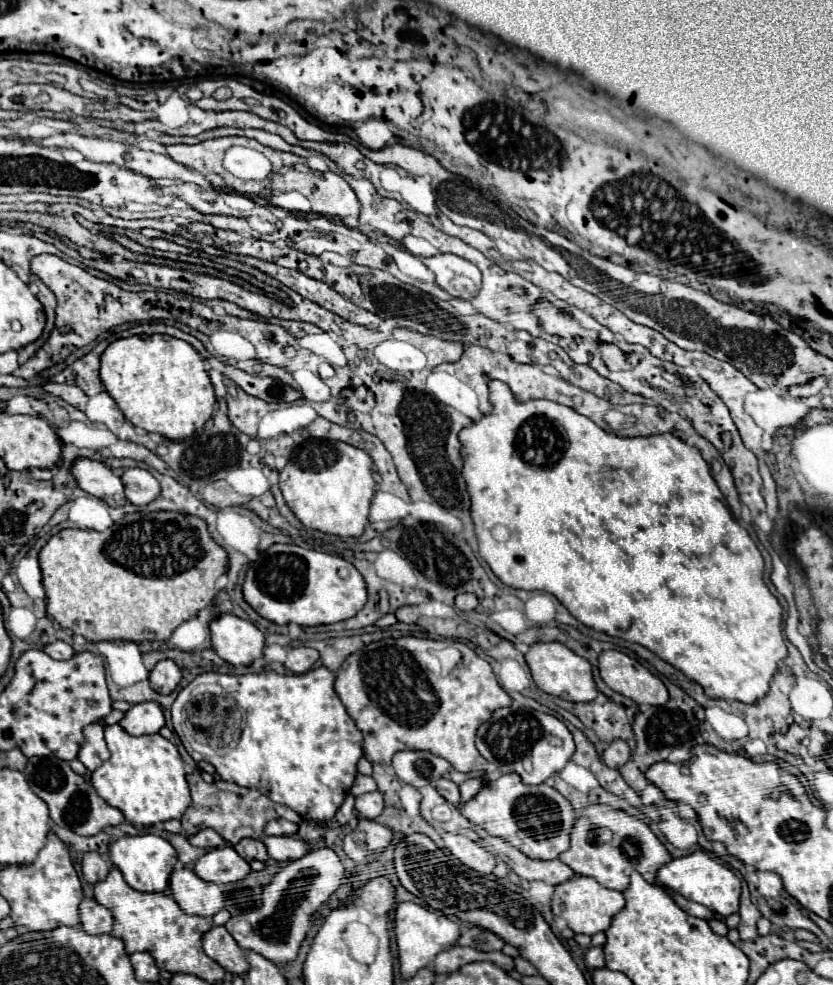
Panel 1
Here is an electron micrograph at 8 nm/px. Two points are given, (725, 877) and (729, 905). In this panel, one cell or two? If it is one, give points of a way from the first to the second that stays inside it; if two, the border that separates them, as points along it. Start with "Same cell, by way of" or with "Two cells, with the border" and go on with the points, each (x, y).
Same cell, by way of (724, 898), (722, 906)

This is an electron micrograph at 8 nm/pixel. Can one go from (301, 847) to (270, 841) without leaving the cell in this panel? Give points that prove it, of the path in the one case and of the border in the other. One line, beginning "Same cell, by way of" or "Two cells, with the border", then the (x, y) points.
Same cell, by way of (286, 845)

